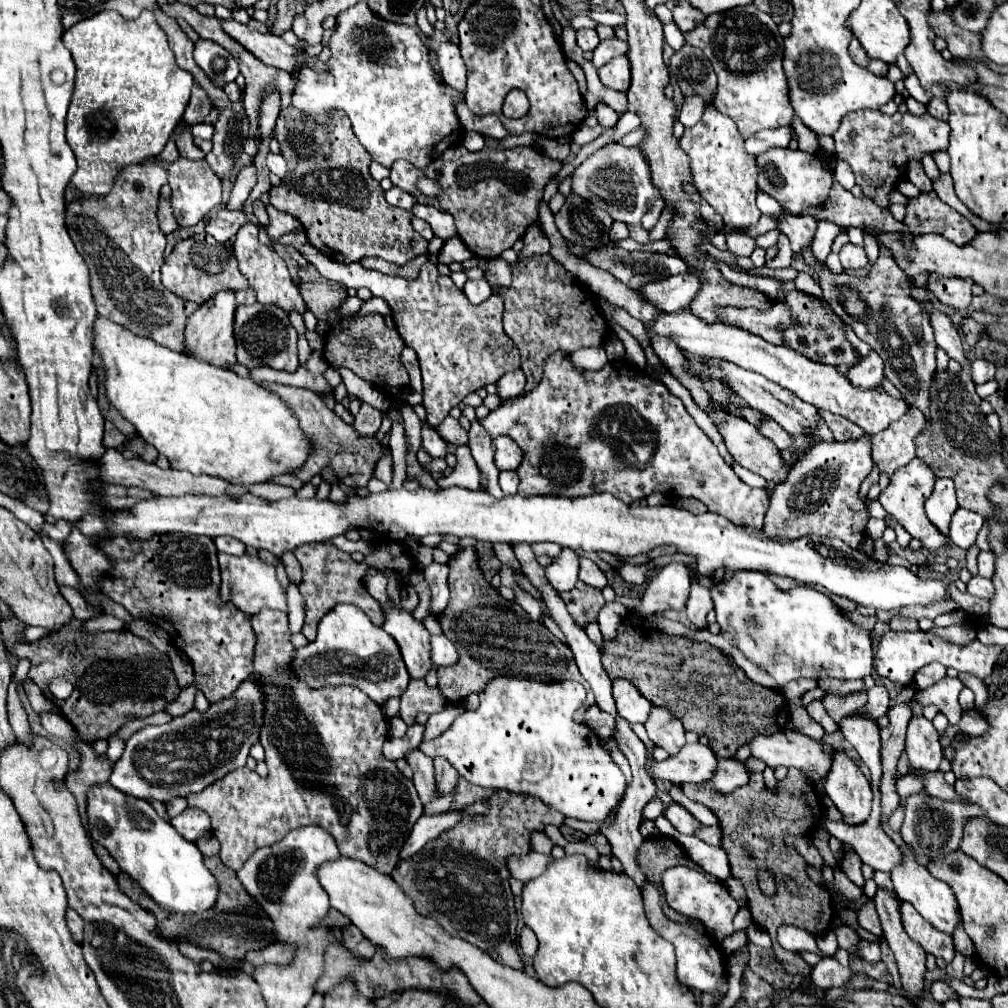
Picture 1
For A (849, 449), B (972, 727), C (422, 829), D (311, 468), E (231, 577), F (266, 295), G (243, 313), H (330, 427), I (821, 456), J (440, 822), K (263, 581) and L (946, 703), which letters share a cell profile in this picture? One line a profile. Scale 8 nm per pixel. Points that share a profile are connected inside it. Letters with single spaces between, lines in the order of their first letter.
A I
B
C J
D H
E K
F
G
L

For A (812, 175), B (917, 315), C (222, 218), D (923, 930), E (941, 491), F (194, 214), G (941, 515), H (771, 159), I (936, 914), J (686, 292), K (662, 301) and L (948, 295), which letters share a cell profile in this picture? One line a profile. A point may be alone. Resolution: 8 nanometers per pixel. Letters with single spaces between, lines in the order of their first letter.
A H
B
C
D
E G
F
I
J K
L

